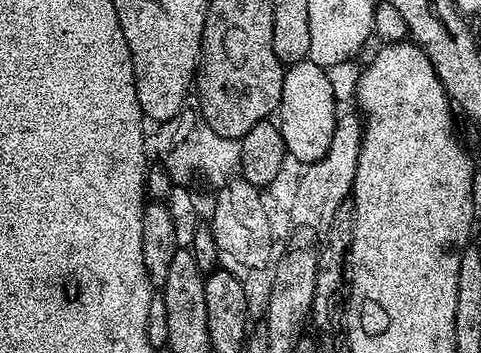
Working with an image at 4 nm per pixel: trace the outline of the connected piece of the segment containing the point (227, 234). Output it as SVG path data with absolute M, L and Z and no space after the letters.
M232 178L219 187L215 194L217 196L210 225L215 238L215 246L221 253L223 267L236 278L248 280L248 277L267 264L272 250L272 230L264 202L260 196L261 191L259 187L251 185L244 179Z

